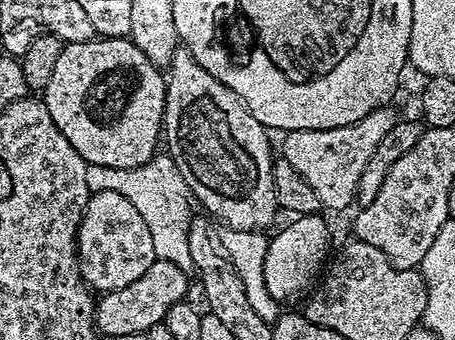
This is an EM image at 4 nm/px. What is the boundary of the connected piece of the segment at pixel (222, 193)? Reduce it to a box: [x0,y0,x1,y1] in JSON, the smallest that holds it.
[163,47,277,231]

